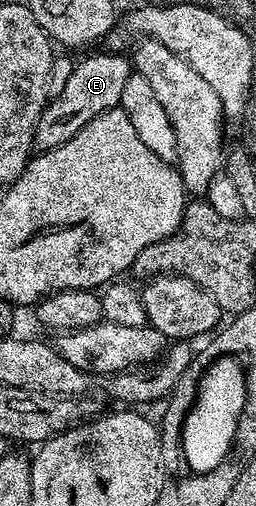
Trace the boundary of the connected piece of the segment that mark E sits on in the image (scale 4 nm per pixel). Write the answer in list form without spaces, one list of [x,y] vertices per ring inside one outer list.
[[[89,55],[69,76],[65,79],[65,84],[61,87],[61,92],[54,94],[49,102],[45,104],[43,113],[39,117],[39,121],[35,125],[35,137],[33,138],[34,148],[38,152],[50,151],[59,145],[63,145],[67,141],[71,141],[71,137],[75,137],[75,133],[79,133],[79,129],[83,129],[83,125],[87,125],[87,121],[91,121],[95,117],[99,117],[99,113],[109,111],[113,107],[120,104],[123,97],[123,89],[127,85],[131,74],[131,63],[128,58],[125,59],[121,55]]]

